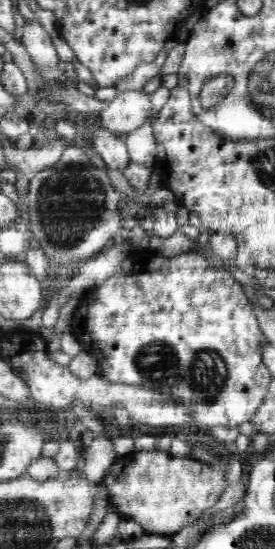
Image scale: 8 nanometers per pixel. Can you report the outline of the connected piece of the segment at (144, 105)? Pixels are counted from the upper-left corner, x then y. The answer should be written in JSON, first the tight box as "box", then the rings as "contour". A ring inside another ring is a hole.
{"box":[100,89,151,138],"contour":[[[143,89],[118,92],[110,103],[106,103],[100,118],[109,133],[115,132],[124,138],[129,131],[138,129],[146,121],[151,107],[150,94]]]}

